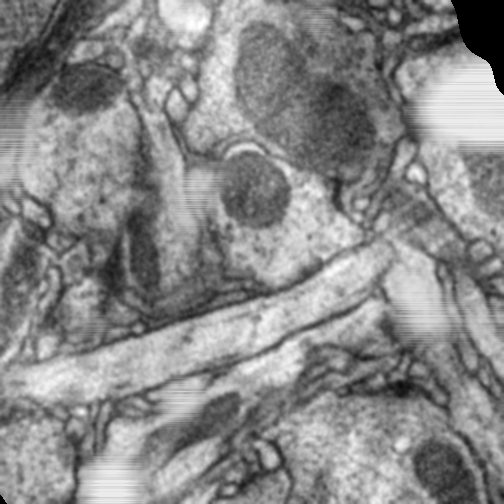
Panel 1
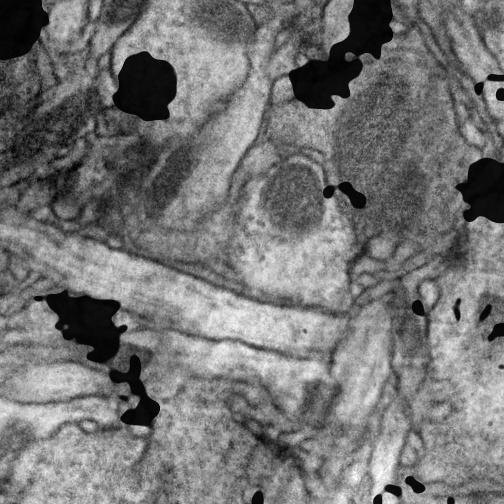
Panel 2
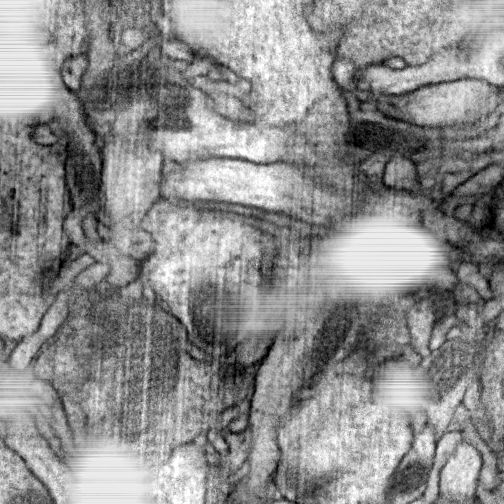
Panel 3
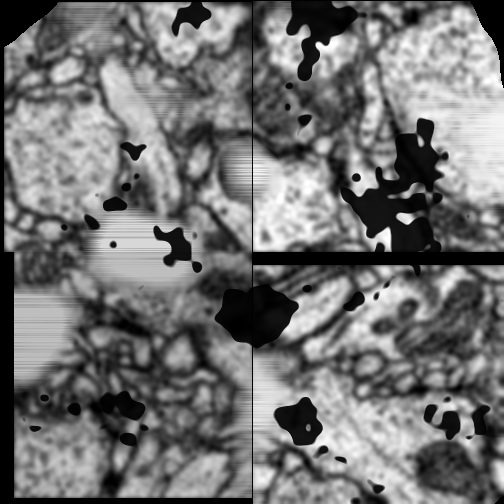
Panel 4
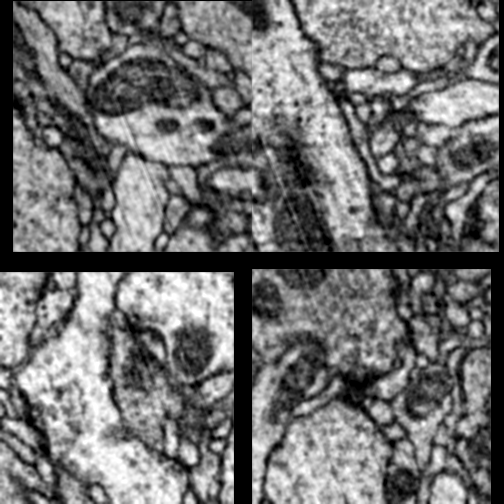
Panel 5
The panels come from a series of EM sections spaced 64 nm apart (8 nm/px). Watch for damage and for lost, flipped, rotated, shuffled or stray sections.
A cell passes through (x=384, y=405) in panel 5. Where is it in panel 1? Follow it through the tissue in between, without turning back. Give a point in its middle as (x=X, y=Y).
(x=31, y=211)

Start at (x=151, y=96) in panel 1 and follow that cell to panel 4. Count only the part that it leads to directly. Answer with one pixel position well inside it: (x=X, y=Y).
(x=145, y=74)

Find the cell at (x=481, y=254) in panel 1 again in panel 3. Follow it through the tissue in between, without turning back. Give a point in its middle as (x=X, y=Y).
(x=44, y=134)

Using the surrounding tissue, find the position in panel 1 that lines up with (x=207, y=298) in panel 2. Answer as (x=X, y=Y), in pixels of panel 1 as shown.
(x=245, y=316)

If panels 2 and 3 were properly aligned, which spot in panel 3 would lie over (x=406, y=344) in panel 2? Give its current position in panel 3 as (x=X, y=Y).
(x=90, y=176)

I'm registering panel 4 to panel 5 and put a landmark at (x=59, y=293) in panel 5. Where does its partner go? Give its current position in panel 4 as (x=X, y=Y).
(x=377, y=129)

